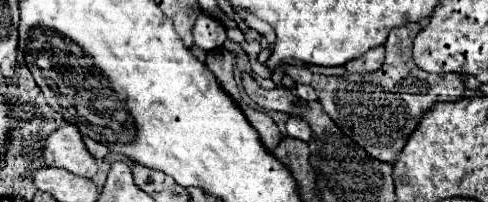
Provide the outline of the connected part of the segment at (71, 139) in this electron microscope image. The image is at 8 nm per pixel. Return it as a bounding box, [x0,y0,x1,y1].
[40,124,98,178]

